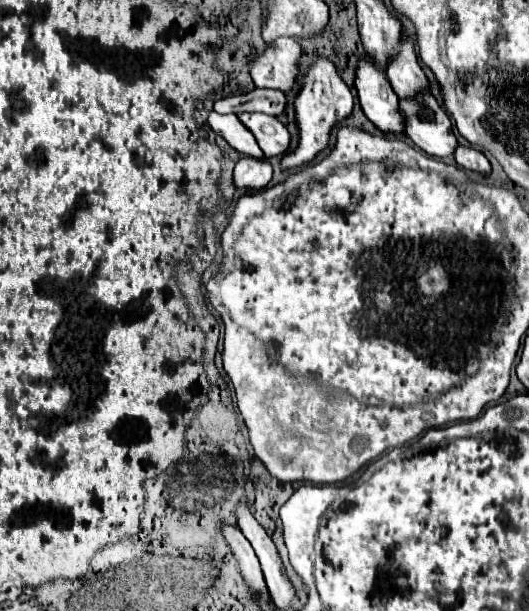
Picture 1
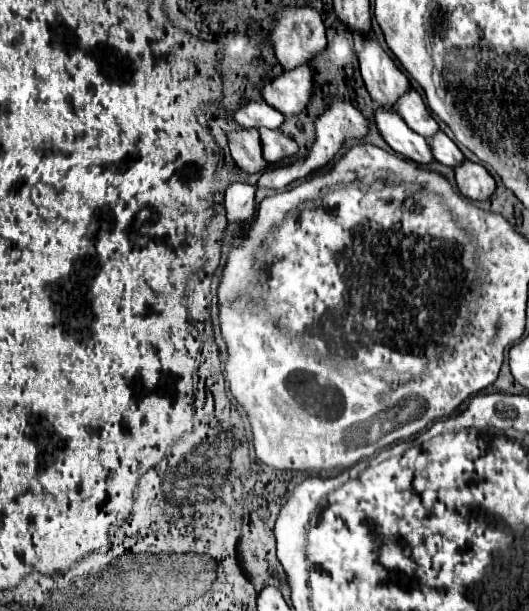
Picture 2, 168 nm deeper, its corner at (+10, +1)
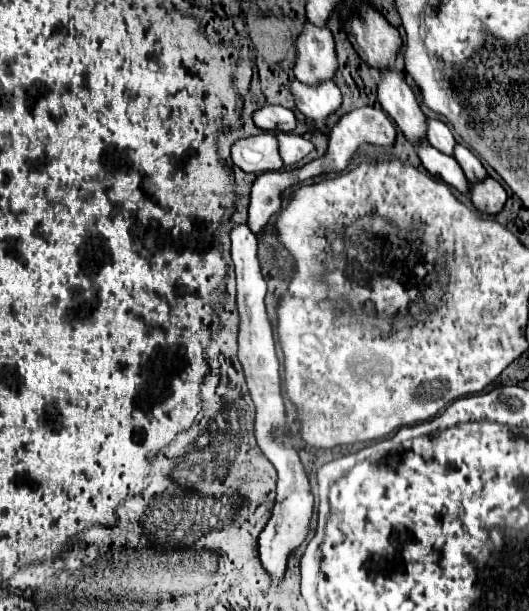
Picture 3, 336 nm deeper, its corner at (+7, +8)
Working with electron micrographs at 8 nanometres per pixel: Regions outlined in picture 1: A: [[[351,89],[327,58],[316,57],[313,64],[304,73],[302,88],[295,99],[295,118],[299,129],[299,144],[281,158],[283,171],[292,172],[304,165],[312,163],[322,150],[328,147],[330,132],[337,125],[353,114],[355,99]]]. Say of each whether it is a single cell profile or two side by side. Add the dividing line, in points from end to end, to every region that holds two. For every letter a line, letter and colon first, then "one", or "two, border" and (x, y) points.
A: one

